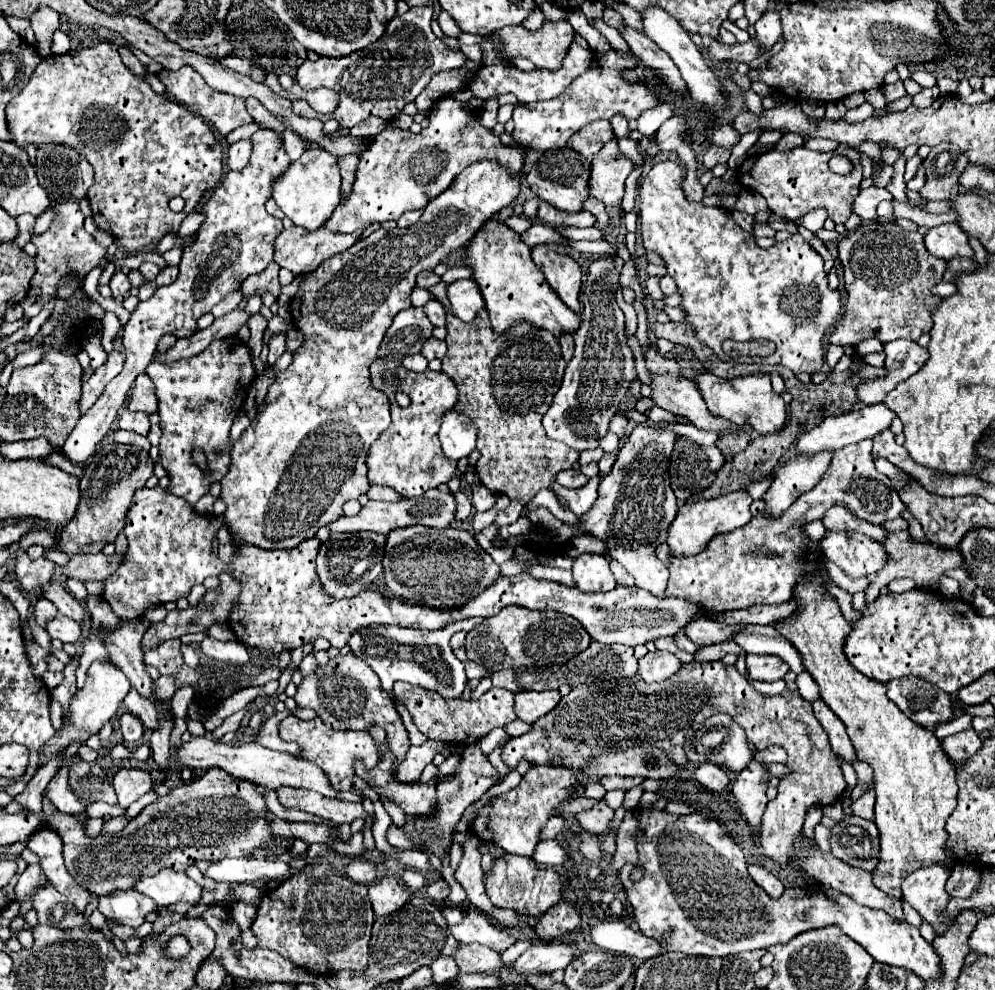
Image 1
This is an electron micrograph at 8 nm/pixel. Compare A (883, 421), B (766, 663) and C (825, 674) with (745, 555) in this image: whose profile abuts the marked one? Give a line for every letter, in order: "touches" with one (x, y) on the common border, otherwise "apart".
A: touches (853, 443)
B: apart
C: touches (793, 586)

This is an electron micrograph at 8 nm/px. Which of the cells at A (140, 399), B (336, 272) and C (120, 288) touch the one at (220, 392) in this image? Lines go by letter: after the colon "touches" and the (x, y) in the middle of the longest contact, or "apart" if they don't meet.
A: touches (155, 389)
B: touches (228, 463)
C: apart

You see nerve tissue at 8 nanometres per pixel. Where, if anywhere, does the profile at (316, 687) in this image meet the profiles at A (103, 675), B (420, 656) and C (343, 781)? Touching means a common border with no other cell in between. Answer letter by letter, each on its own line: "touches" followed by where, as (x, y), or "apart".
A: apart
B: touches (376, 676)
C: touches (340, 729)

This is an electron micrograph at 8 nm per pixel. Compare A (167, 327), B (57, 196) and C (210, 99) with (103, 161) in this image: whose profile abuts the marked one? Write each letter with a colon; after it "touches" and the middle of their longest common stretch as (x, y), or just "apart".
A: touches (218, 183)
B: touches (81, 155)
C: touches (194, 113)

